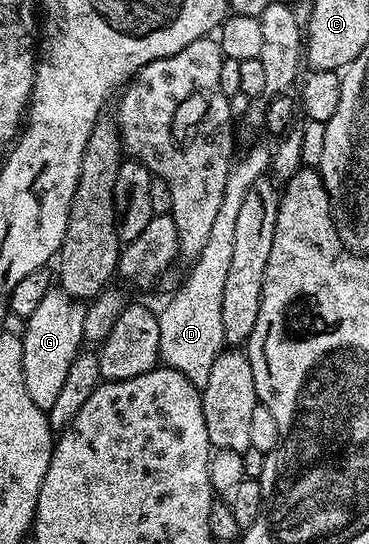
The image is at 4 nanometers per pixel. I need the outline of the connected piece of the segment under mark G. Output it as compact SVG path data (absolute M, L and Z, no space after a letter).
M52 289L25 320L23 341L23 372L25 373L25 393L33 400L37 409L48 411L61 394L61 384L69 377L69 365L73 365L76 355L84 344L85 306L61 289Z

